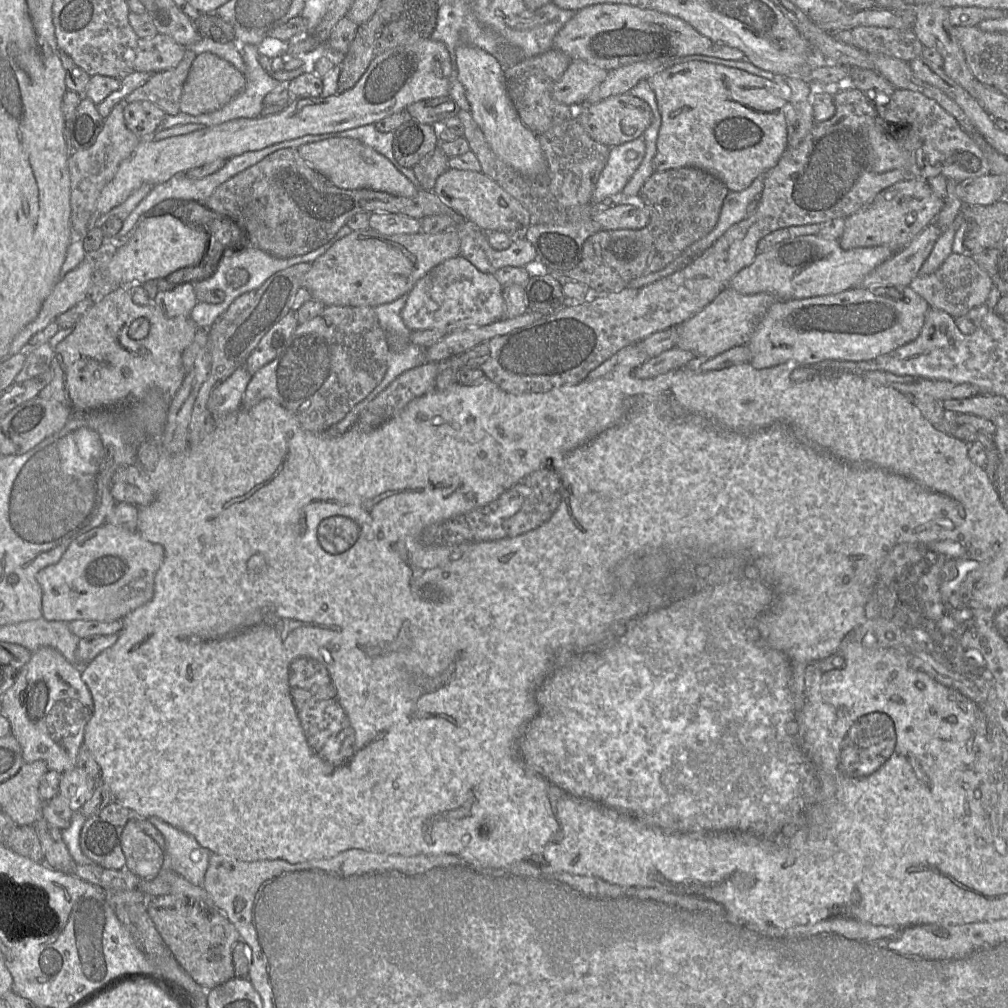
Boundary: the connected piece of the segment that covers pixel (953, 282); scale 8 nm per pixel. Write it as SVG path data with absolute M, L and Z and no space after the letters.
M952 252L934 273L918 275L909 284L910 288L922 296L930 307L943 310L954 319L986 303L992 285L990 276L967 252L963 254Z

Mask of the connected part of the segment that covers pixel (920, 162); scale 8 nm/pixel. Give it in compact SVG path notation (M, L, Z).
M896 89L891 100L908 113L908 121L885 123L878 117L877 122L871 127L868 164L873 172L883 173L899 169L908 177L927 179L943 175L955 182L990 173L989 163L971 135L935 100L907 89Z

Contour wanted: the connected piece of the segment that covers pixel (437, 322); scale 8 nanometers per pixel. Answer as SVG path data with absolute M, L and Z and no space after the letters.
M458 255L435 266L417 281L407 294L401 317L411 331L438 330L449 334L468 327L485 326L505 317L503 286L495 275L479 271Z

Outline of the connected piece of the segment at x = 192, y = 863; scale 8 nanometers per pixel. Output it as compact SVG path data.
M149 817L147 819L163 835L165 840L162 868L165 870L171 870L193 885L202 887L205 872L208 867L208 861L212 852L207 848L202 847L192 835L171 826L163 820L157 817Z

